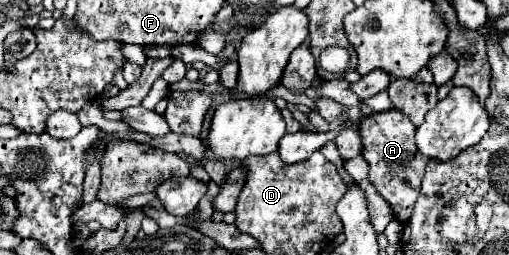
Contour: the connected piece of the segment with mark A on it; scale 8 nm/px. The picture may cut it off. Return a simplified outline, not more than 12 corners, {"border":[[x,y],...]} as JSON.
{"border":[[398,109],[350,123],[370,183],[404,223],[430,161]]}

